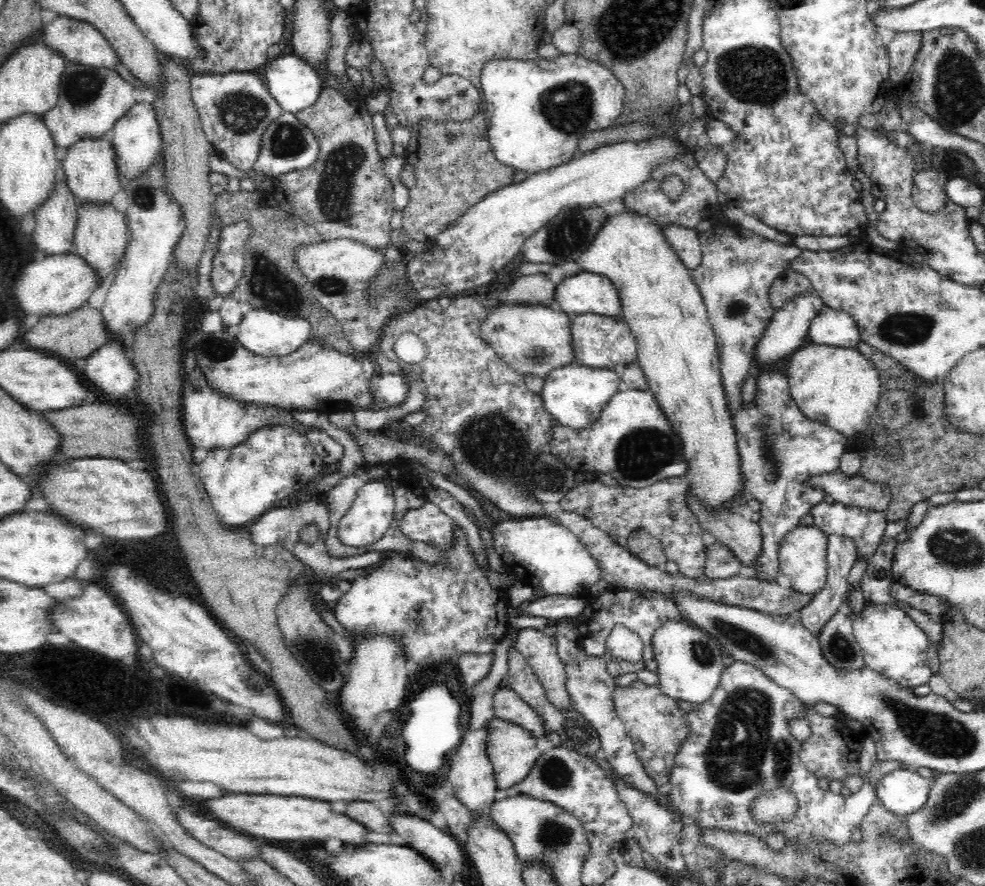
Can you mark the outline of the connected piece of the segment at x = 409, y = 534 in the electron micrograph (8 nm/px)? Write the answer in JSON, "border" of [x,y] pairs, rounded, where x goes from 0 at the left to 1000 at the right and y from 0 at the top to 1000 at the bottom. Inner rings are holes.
{"border":[[[435,562],[426,573],[411,579],[405,589],[406,598],[412,607],[436,612],[449,619],[459,616],[459,594],[461,587]]]}

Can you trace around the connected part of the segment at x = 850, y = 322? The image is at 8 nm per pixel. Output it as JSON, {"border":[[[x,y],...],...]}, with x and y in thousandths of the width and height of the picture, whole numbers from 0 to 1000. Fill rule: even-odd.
{"border":[[[839,345],[822,365],[818,385],[869,394],[874,385],[874,375],[865,356]]]}

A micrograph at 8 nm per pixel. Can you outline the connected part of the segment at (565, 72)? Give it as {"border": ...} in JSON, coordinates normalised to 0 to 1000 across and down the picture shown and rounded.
{"border":[[[590,60],[568,61],[563,65],[504,67],[488,81],[488,109],[496,146],[496,165],[507,184],[536,198],[552,194],[581,181],[588,158],[597,149],[621,144],[634,126],[634,97],[626,85],[605,67]]]}

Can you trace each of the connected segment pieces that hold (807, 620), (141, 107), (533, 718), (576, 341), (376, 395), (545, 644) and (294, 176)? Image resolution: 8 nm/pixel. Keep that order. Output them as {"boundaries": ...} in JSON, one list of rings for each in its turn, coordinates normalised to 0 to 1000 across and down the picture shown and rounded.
{"boundaries":[[[[842,603],[841,606],[839,661],[830,670],[827,670],[816,686],[811,688],[814,704],[828,718],[832,716],[835,708],[845,698],[846,693],[849,693],[858,677],[857,672],[861,668],[859,652],[861,652],[862,646],[870,632],[869,613],[866,607],[855,607],[850,603]]],[[[138,116],[128,125],[124,133],[113,144],[111,150],[116,168],[118,168],[119,193],[124,203],[137,200],[151,191],[160,172],[165,167],[162,138],[159,134],[157,121],[150,116]]],[[[508,777],[499,790],[502,809],[526,817],[530,823],[538,825],[544,833],[554,832],[554,815],[537,795],[532,793],[522,779]]],[[[587,354],[580,359],[580,389],[583,409],[591,413],[621,414],[639,413],[647,406],[647,387],[640,369],[629,357],[611,354]]],[[[391,421],[376,429],[379,454],[378,459],[382,462],[401,460],[413,446],[416,431],[408,423]]],[[[530,710],[524,717],[523,730],[528,738],[532,739],[536,749],[541,754],[559,792],[569,801],[585,802],[585,798],[583,798],[583,793],[581,793],[577,780],[575,780],[574,754],[565,737],[564,719],[562,717],[555,718],[547,710]]],[[[330,96],[323,113],[301,130],[305,132],[306,138],[310,139],[310,142],[319,147],[322,159],[325,161],[325,169],[317,186],[279,200],[278,219],[286,219],[286,228],[290,228],[288,237],[313,251],[325,265],[327,272],[353,270],[390,284],[393,278],[398,278],[396,249],[401,234],[399,208],[395,201],[392,201],[390,178],[383,168],[379,132],[374,124],[370,124],[368,114],[355,114],[349,111],[341,99]]]]}

